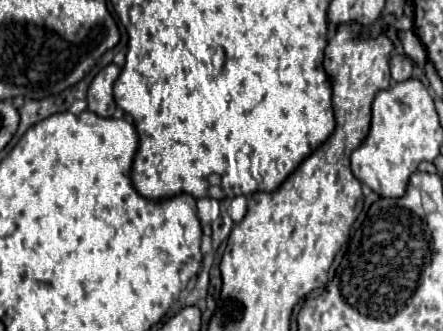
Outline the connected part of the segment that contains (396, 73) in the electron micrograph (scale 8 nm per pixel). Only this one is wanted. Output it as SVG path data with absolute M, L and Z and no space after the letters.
M395 54L391 58L391 78L395 82L405 82L411 78L411 70L413 70L413 62L407 58L407 56L399 56Z

